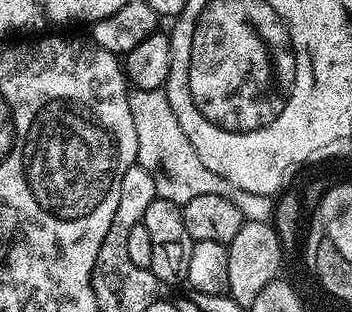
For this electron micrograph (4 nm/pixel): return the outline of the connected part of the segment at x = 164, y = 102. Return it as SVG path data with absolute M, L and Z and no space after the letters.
M132 88L129 93L129 112L133 115L133 127L137 127L137 163L145 167L149 175L153 175L156 197L182 205L191 199L197 199L197 195L221 195L237 205L244 220L272 220L275 206L272 196L253 195L253 191L241 191L233 187L233 183L221 179L221 175L209 171L205 163L201 163L197 151L193 151L193 143L189 143L189 135L181 131L181 123L177 123L177 115L173 115L173 107L163 89L145 91Z

